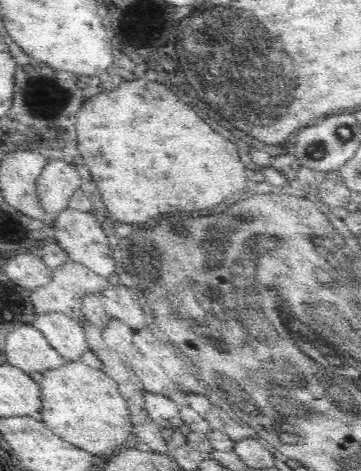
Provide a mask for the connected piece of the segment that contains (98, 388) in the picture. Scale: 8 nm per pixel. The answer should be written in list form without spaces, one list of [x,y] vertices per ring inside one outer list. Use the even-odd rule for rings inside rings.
[[[80,361],[62,363],[58,369],[44,371],[42,387],[42,421],[50,427],[58,437],[68,443],[100,455],[111,454],[111,450],[122,449],[124,443],[132,435],[130,413],[126,401],[118,391],[118,383],[108,379],[100,369],[92,369]],[[122,445],[122,447],[120,447]]]

